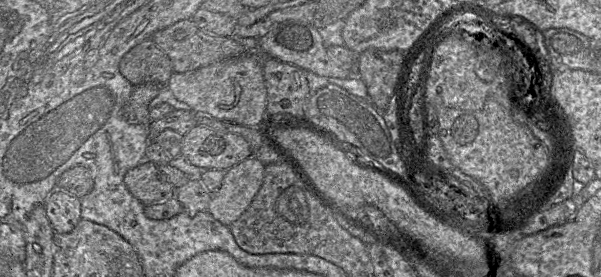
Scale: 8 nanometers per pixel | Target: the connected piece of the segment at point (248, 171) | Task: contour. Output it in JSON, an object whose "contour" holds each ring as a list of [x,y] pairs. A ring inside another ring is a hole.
{"contour":[[[250,156],[225,171],[220,188],[212,193],[208,212],[225,226],[249,207],[264,179],[265,165]]]}

